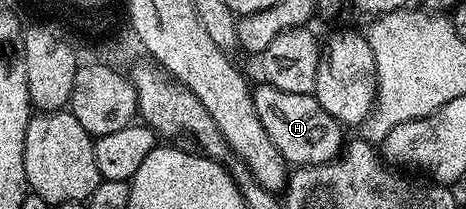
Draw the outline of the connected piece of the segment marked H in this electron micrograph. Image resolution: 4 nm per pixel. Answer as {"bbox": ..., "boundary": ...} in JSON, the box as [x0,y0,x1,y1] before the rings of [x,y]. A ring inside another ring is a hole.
{"bbox":[252,82,344,165],"boundary":[[[265,82],[259,83],[259,85],[259,88],[255,87],[252,92],[256,115],[260,118],[260,126],[264,126],[264,130],[268,130],[268,138],[272,138],[272,146],[276,146],[276,150],[280,150],[287,165],[323,164],[336,159],[344,147],[344,139],[342,140],[344,128],[336,118],[332,118],[332,114],[328,114],[328,110],[324,110],[324,106],[320,106],[320,102],[315,96],[311,93],[285,93]]]}

